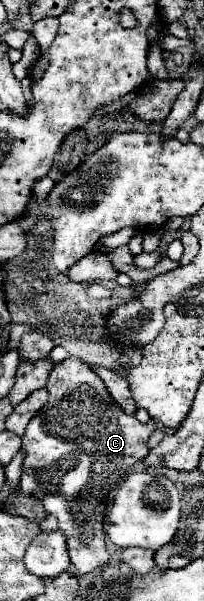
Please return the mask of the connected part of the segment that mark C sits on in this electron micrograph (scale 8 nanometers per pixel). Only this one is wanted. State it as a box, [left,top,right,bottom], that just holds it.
[21,357,153,575]

